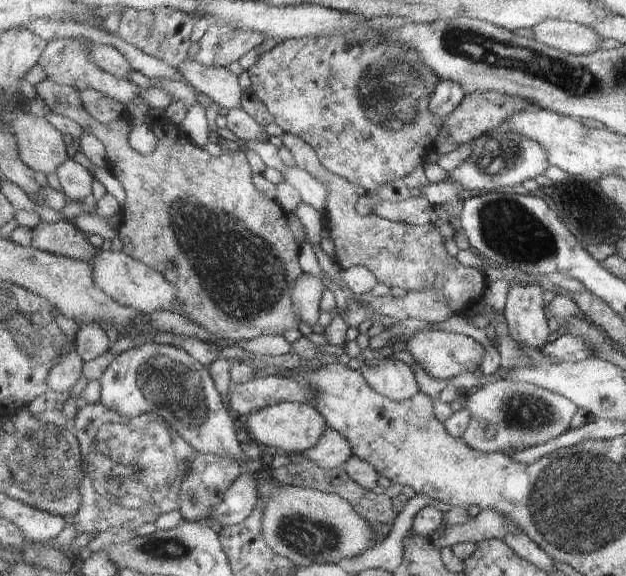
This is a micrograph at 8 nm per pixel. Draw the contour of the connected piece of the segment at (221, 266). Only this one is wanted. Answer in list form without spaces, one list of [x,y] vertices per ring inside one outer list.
[[[43,77],[41,82],[35,85],[38,95],[40,95],[43,102],[46,103],[46,107],[56,114],[69,117],[81,125],[85,133],[97,136],[105,145],[108,151],[108,158],[110,159],[110,169],[113,173],[123,182],[126,192],[128,193],[128,200],[126,203],[126,209],[124,209],[124,222],[121,226],[120,239],[124,244],[123,251],[127,252],[131,257],[136,260],[149,264],[153,269],[158,272],[164,273],[167,277],[167,281],[170,281],[179,289],[179,301],[183,303],[183,309],[185,309],[185,317],[203,328],[207,329],[210,333],[215,333],[217,337],[221,339],[231,339],[233,341],[239,341],[239,339],[253,339],[254,337],[261,337],[262,335],[283,335],[291,344],[296,344],[303,336],[303,333],[299,331],[299,321],[302,321],[299,317],[299,313],[295,311],[295,303],[293,303],[293,291],[301,279],[301,275],[305,275],[303,267],[301,267],[301,247],[297,245],[297,237],[287,221],[287,215],[281,208],[282,205],[274,199],[267,199],[257,187],[255,187],[255,181],[253,181],[253,167],[247,159],[245,151],[240,150],[233,154],[223,154],[221,157],[213,157],[209,151],[197,145],[189,137],[189,134],[182,128],[179,123],[173,121],[167,121],[167,119],[161,119],[155,123],[155,133],[160,139],[157,151],[152,154],[143,155],[139,153],[130,142],[130,135],[135,129],[136,120],[130,116],[123,117],[120,120],[113,123],[106,124],[99,121],[96,117],[93,117],[89,110],[85,107],[82,98],[82,91],[79,88],[64,86],[58,84],[54,80]]]

